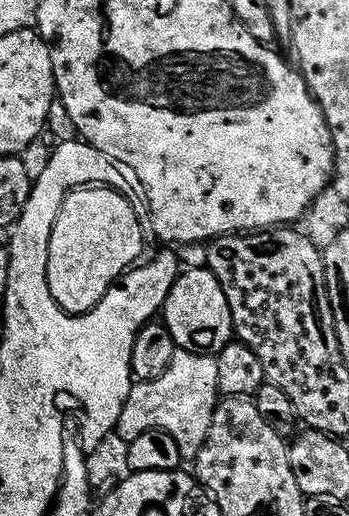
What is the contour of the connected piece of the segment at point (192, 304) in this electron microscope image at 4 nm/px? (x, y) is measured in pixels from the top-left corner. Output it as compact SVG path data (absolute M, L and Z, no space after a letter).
M209 268L182 272L168 293L167 302L160 314L178 350L218 356L227 345L235 341L228 296L218 277Z

